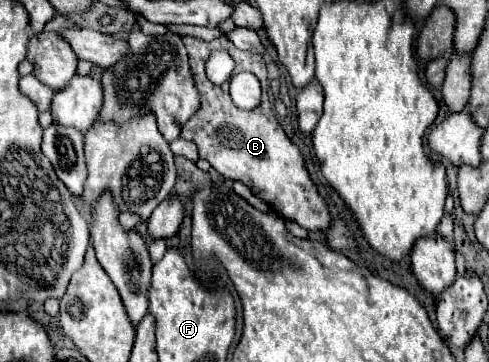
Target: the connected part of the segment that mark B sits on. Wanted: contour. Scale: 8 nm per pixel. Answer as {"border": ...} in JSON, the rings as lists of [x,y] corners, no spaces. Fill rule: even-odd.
{"border":[[[183,36],[185,48],[189,52],[189,64],[193,78],[197,82],[197,90],[201,94],[201,108],[191,120],[181,128],[181,138],[195,142],[199,148],[199,158],[207,160],[221,176],[245,182],[255,196],[265,200],[267,204],[273,204],[271,208],[289,220],[295,220],[299,226],[307,230],[325,230],[329,226],[329,210],[323,202],[323,198],[317,194],[315,184],[311,182],[303,156],[295,144],[285,136],[281,124],[275,118],[273,108],[269,106],[269,82],[263,58],[253,52],[241,52],[227,38],[217,38],[211,42]],[[214,50],[229,52],[229,56],[235,60],[235,72],[243,70],[253,72],[261,84],[261,102],[255,110],[243,112],[239,110],[231,98],[229,98],[229,84],[213,84],[205,74],[205,64],[209,60],[209,54]]]}

